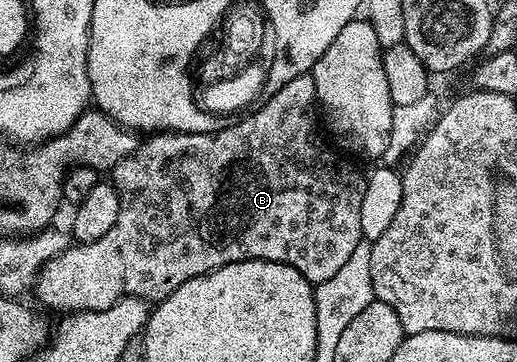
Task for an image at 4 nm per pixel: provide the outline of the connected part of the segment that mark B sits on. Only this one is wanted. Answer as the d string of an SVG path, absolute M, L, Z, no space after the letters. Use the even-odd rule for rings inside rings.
M300 73L294 75L289 82L284 87L278 88L268 98L264 98L262 102L258 104L257 109L252 110L244 119L239 119L236 123L231 123L228 127L223 127L220 129L212 129L209 133L189 133L184 135L182 133L155 133L151 140L147 144L136 146L135 152L131 155L126 155L125 158L120 161L118 165L110 168L109 179L110 182L115 184L117 193L119 194L119 212L117 213L117 221L113 225L113 229L109 229L109 233L105 233L105 237L101 237L101 241L93 241L92 243L87 243L84 245L76 246L74 249L68 249L63 252L63 254L58 255L56 259L50 259L49 262L43 264L37 272L37 278L39 278L39 299L47 307L52 307L53 310L63 311L67 313L82 313L85 311L104 311L113 306L113 304L119 302L120 299L146 299L148 301L158 301L163 299L169 293L173 293L181 285L185 285L185 281L189 281L193 277L201 277L202 275L208 275L211 271L216 271L218 267L224 267L230 263L236 263L237 261L245 261L246 259L264 259L265 261L273 261L274 263L287 263L293 269L297 269L297 273L301 273L306 277L306 279L313 285L317 285L321 281L329 281L329 277L333 277L333 273L337 273L337 269L341 269L341 265L345 265L345 260L347 260L351 254L353 254L353 249L357 249L357 245L363 239L363 234L361 233L361 197L363 196L363 189L365 186L365 175L364 172L359 172L357 168L351 163L346 163L329 144L323 140L323 135L319 132L319 115L321 119L321 111L317 106L319 103L319 97L317 95L317 89L315 88L315 83L311 80L310 74Z

